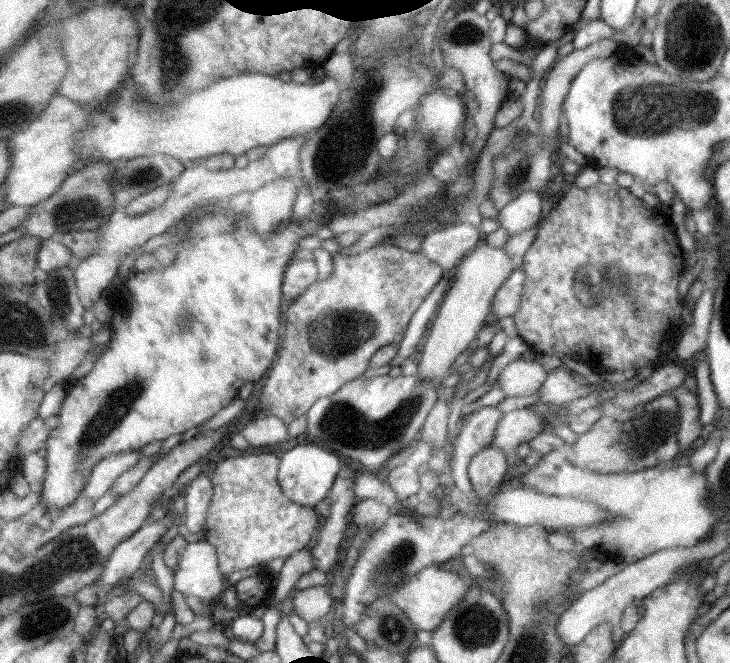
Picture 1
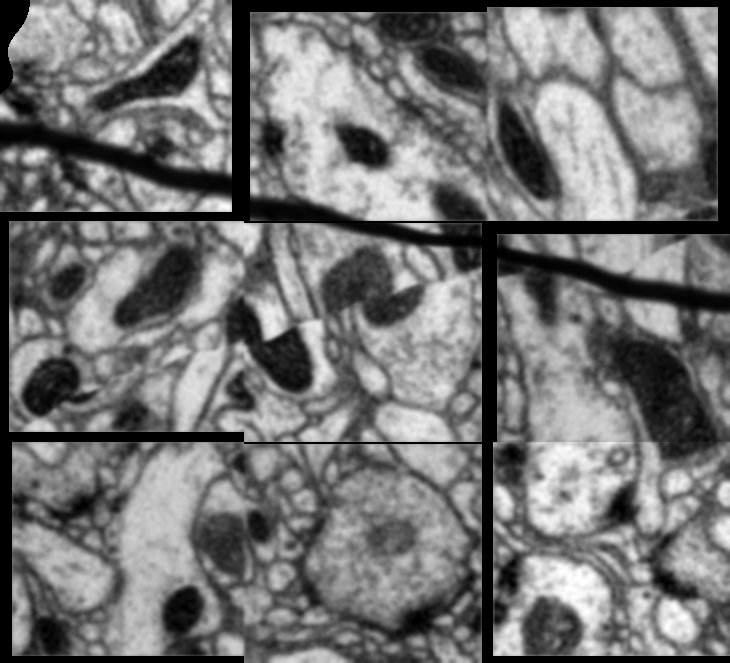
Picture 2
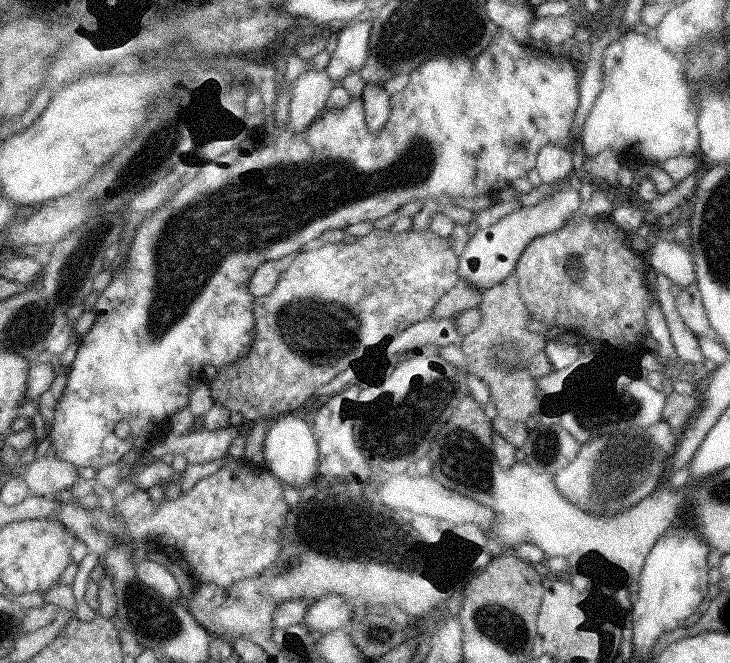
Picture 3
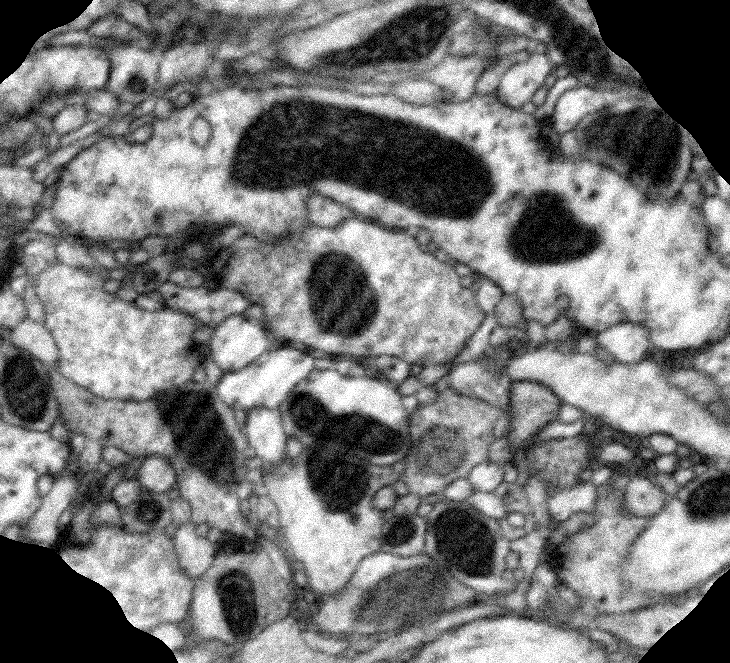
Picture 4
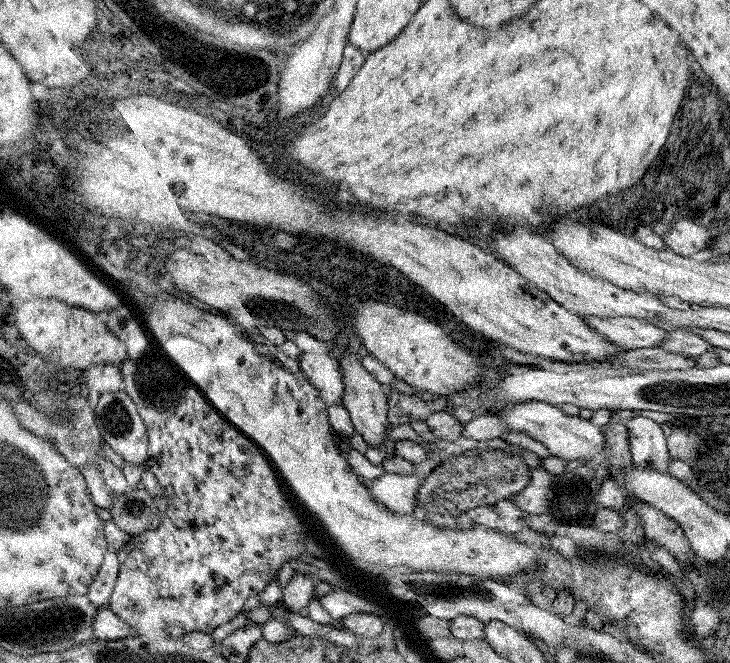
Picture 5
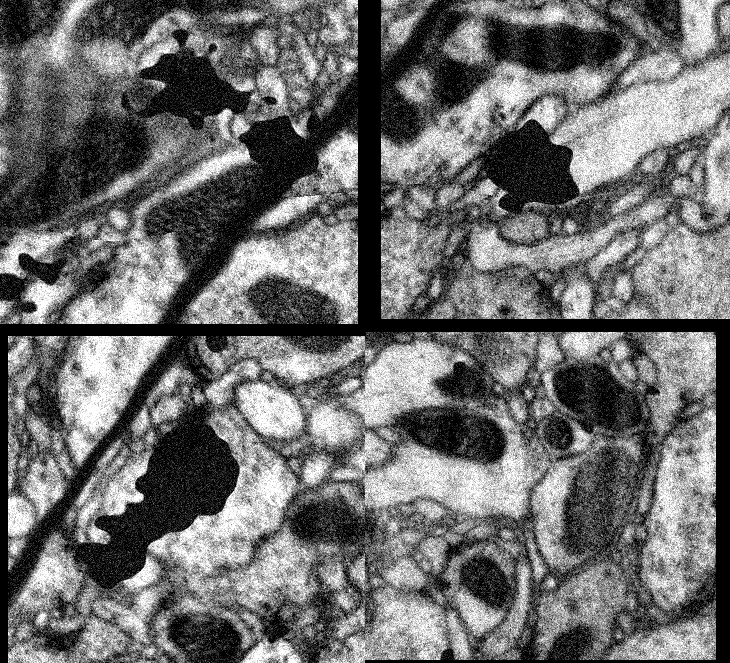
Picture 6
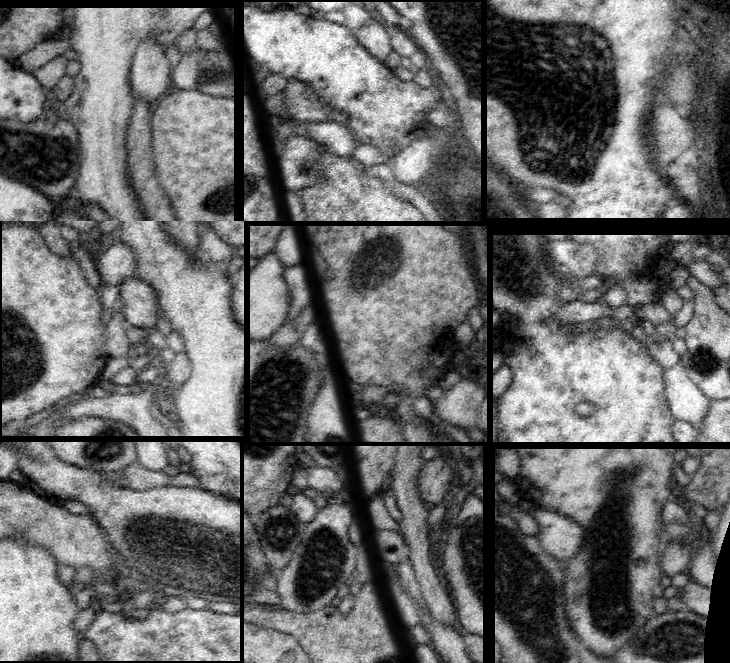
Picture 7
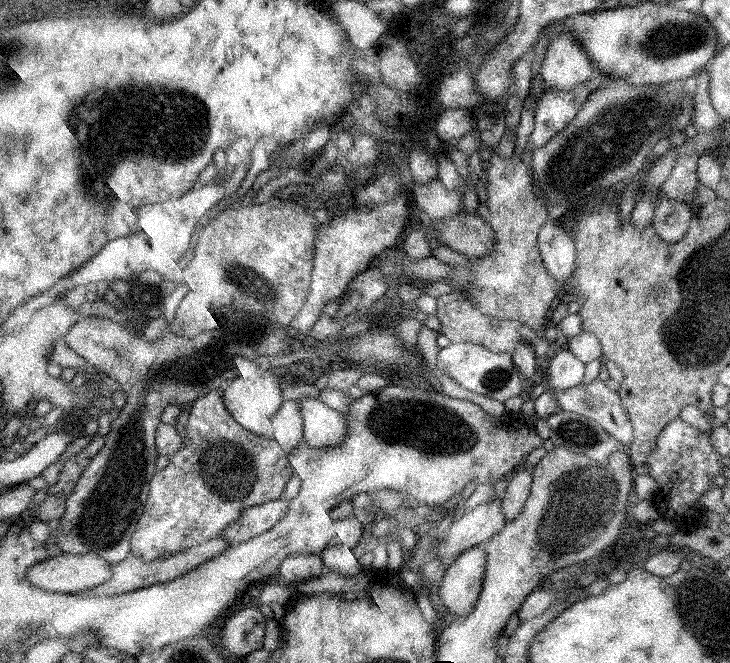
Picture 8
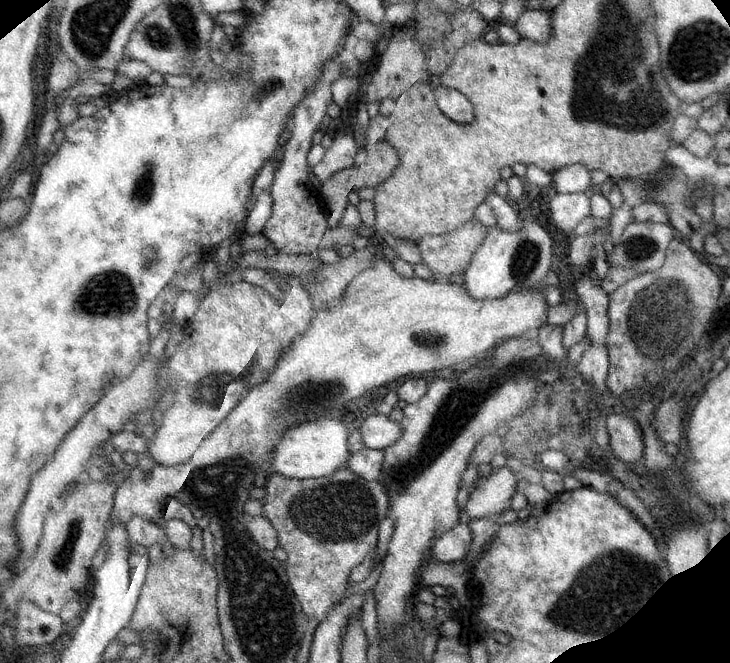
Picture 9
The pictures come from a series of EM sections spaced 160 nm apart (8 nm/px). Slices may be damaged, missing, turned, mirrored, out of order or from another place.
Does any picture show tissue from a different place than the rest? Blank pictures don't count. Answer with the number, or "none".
5

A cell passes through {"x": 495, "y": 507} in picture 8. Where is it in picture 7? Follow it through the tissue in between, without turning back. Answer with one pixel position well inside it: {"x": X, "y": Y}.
{"x": 133, "y": 410}

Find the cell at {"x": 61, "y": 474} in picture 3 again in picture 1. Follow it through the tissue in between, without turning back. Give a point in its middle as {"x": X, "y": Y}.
{"x": 107, "y": 472}

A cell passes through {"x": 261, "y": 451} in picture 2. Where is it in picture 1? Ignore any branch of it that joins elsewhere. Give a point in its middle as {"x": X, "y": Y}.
{"x": 518, "y": 426}

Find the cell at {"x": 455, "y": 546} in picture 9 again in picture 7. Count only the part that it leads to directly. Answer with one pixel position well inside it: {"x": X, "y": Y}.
{"x": 116, "y": 264}

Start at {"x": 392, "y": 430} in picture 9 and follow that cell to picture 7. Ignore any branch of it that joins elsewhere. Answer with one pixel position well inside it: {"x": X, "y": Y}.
{"x": 261, "y": 308}

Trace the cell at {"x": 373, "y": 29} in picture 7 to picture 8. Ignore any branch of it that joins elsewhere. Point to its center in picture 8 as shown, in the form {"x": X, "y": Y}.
{"x": 110, "y": 499}

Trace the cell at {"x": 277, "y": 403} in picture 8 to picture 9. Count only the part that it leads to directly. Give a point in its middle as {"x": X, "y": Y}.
{"x": 318, "y": 448}

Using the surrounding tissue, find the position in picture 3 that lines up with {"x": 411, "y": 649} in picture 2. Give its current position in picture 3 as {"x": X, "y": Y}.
{"x": 678, "y": 242}

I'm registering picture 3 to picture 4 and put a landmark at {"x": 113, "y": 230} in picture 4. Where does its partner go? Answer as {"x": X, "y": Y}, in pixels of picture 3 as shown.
{"x": 125, "y": 429}

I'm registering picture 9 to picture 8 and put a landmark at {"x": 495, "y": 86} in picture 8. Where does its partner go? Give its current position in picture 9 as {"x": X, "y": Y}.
{"x": 337, "y": 73}

